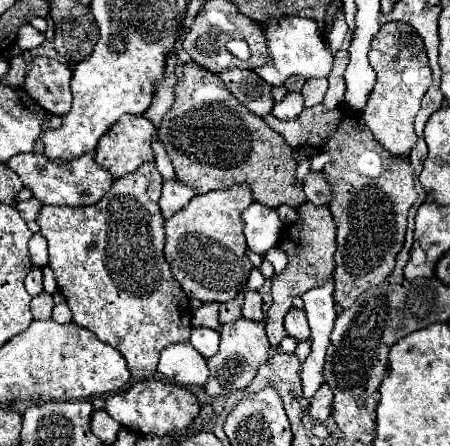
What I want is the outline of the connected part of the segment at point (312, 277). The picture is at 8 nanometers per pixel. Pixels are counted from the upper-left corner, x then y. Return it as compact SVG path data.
M302 204L298 208L298 214L302 218L302 226L288 226L282 230L282 238L278 246L288 254L288 268L284 274L276 274L272 278L272 306L266 312L266 334L272 344L272 348L278 348L282 338L286 336L284 328L284 316L292 308L292 298L304 294L306 290L324 284L324 280L332 278L334 272L334 252L336 252L336 222L332 220L332 212L328 206L316 206L316 204Z

